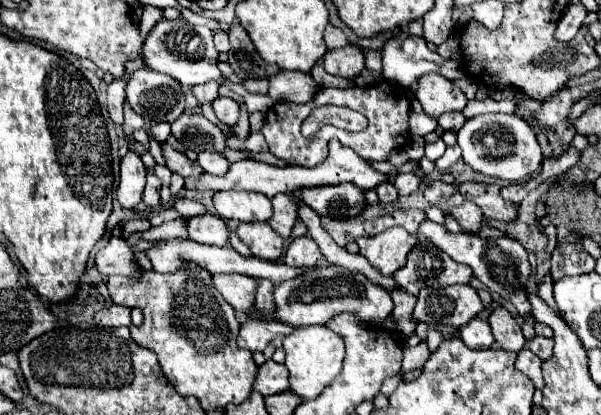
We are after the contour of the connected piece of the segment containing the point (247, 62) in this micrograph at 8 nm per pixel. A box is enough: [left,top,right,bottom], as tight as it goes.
[227,25,267,81]

